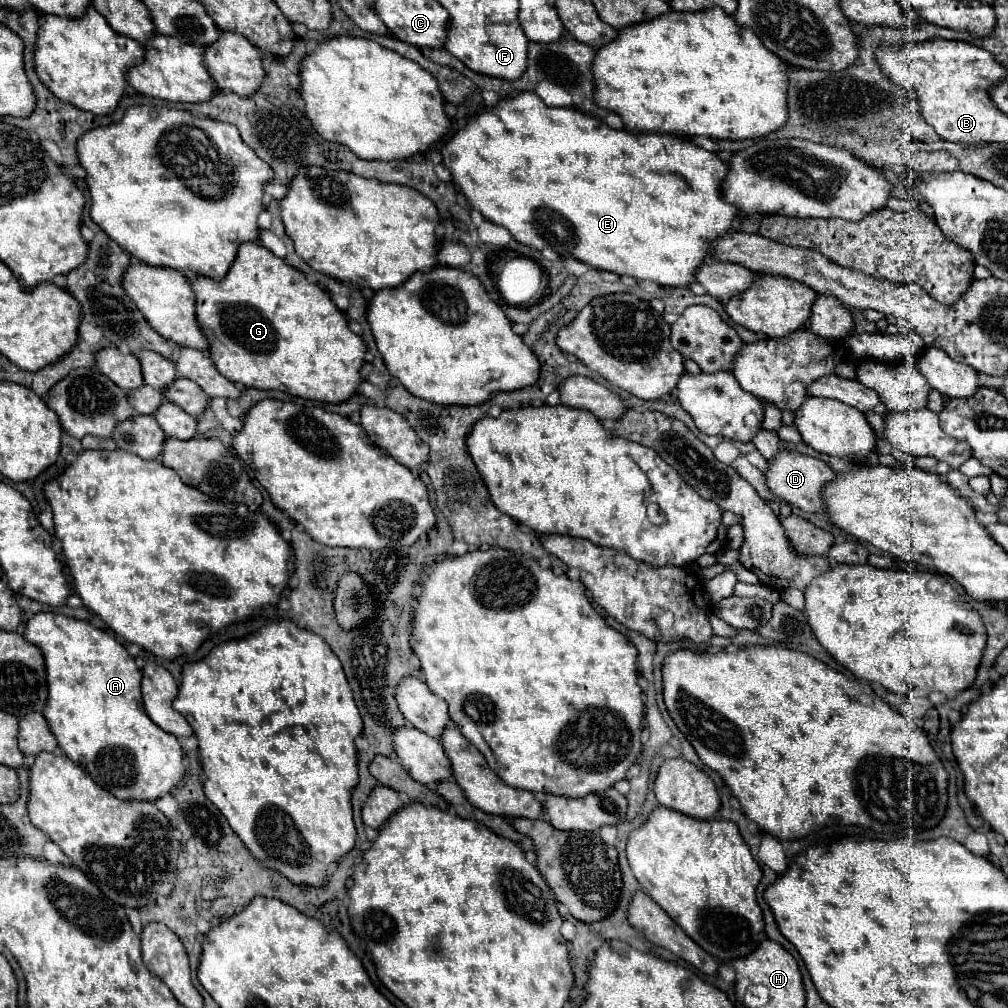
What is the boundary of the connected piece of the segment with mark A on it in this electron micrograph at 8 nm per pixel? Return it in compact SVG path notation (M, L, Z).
M53 612L35 614L27 622L27 630L23 636L39 646L45 654L49 682L49 702L45 706L45 718L65 756L85 766L99 786L121 800L149 802L161 798L163 794L169 794L173 788L179 786L185 776L183 750L179 746L179 740L149 722L149 716L141 706L143 672L141 668L137 668L127 648L115 640L115 636L95 628L87 620L75 620Z

